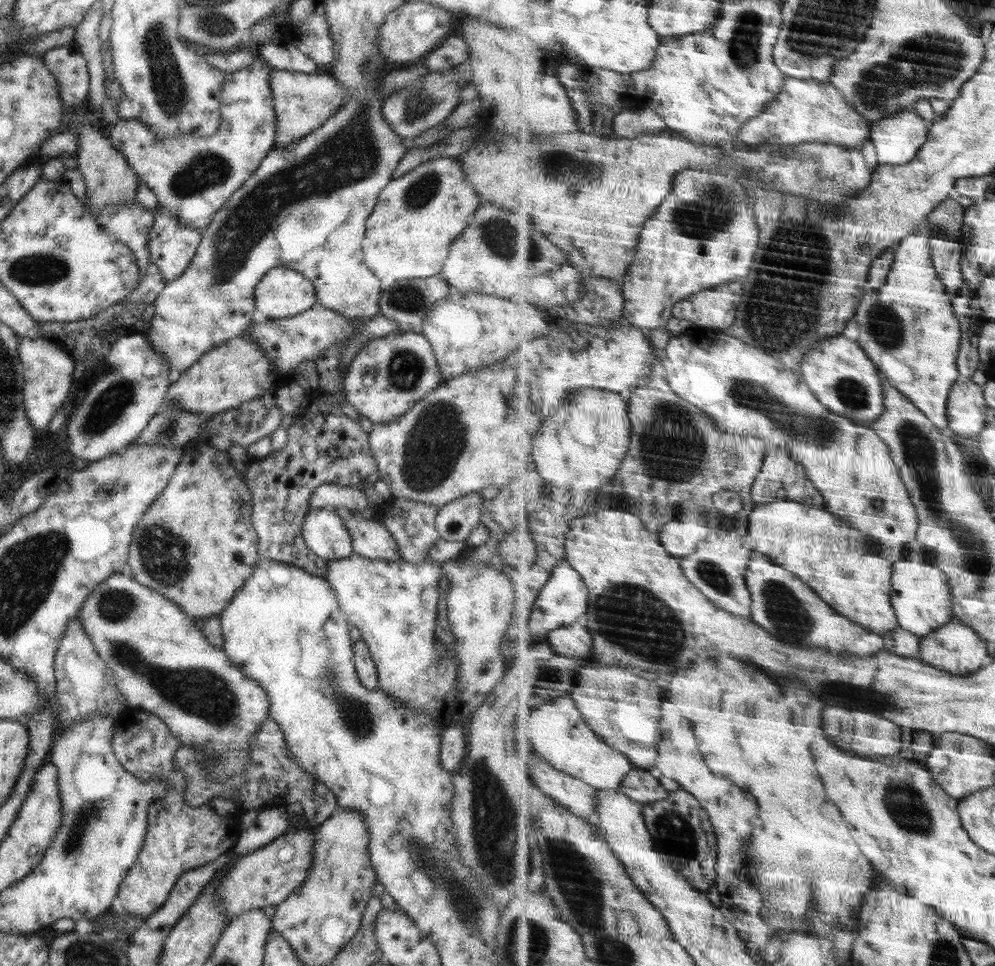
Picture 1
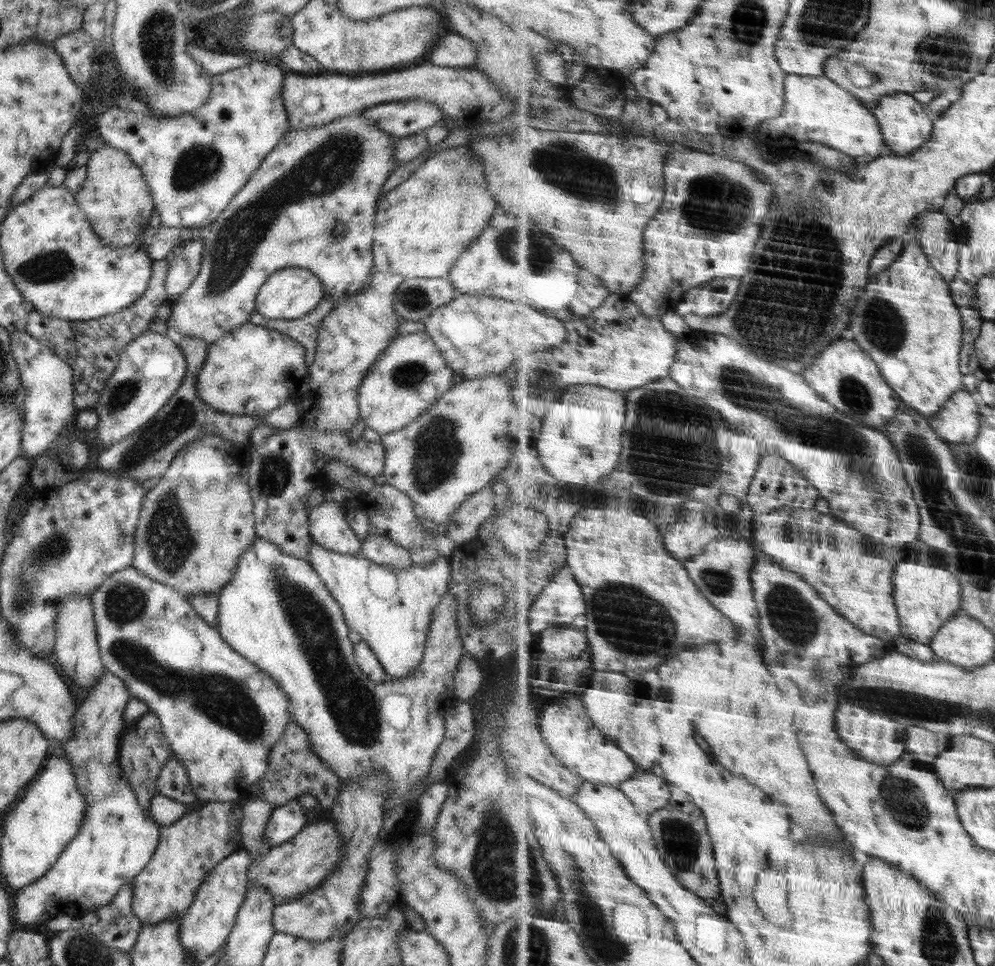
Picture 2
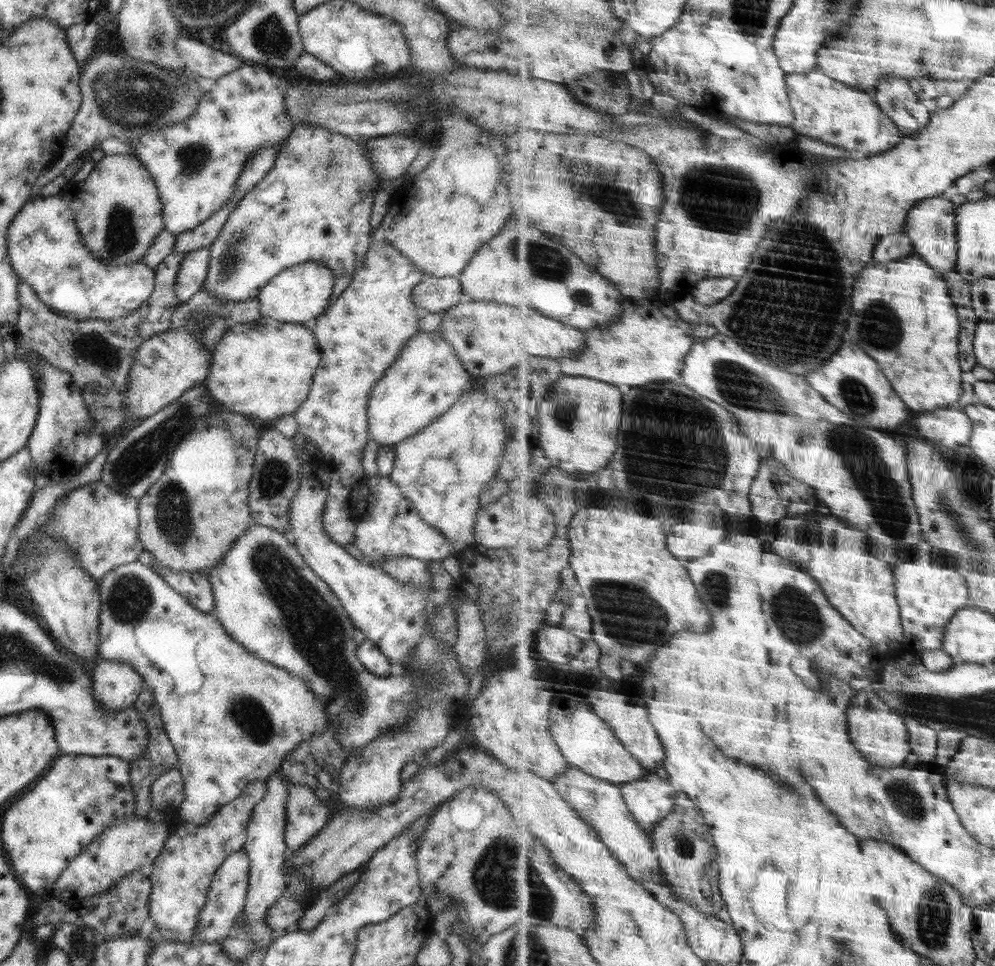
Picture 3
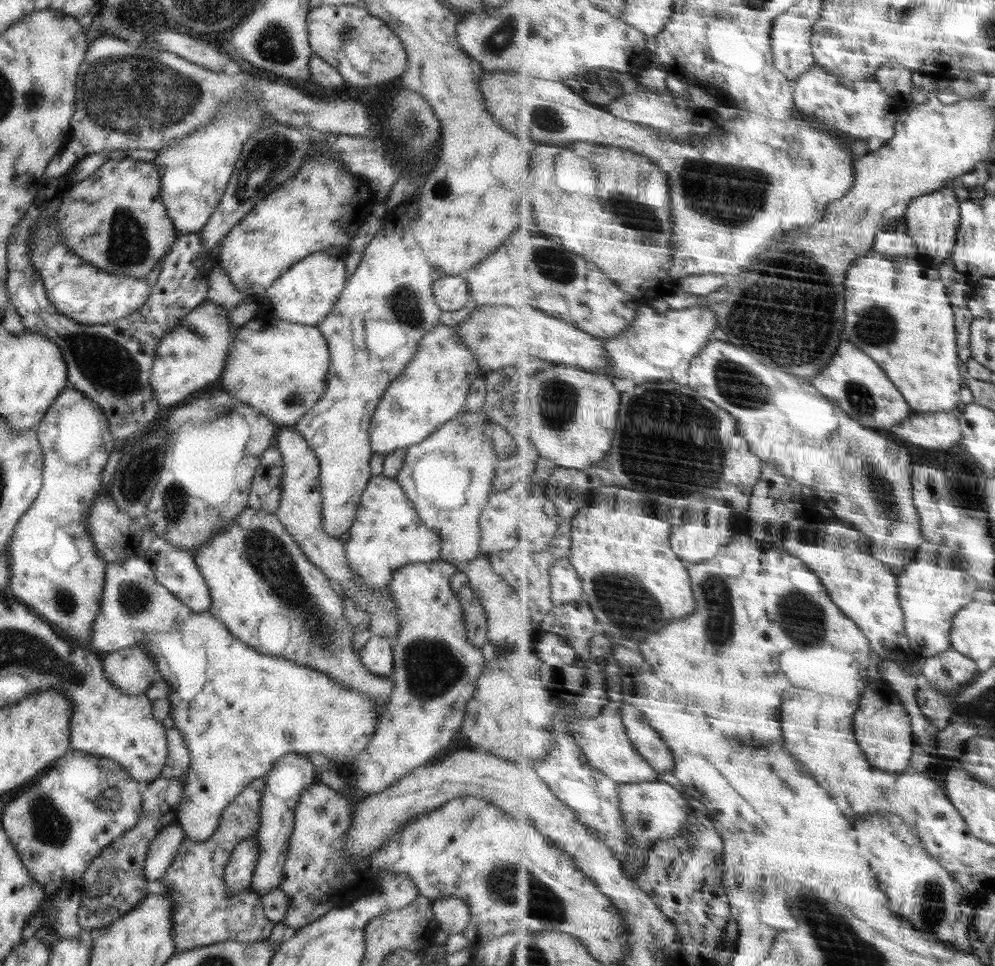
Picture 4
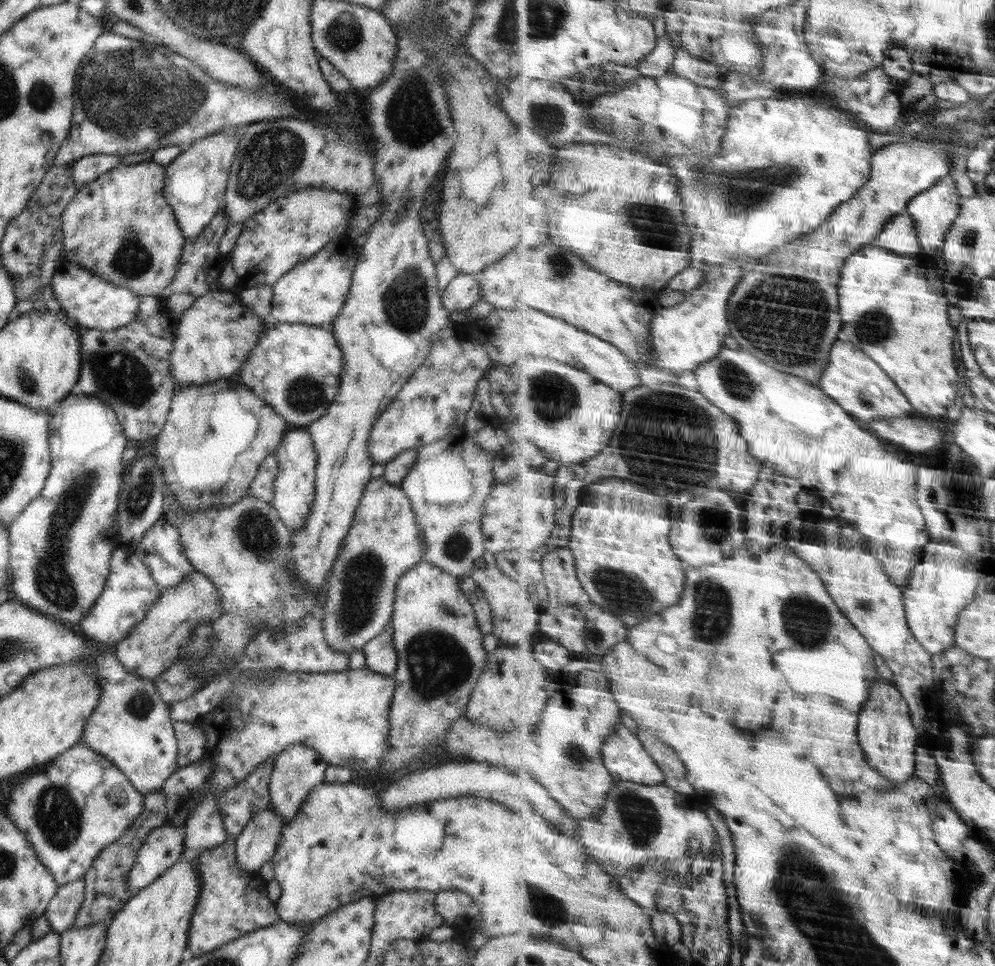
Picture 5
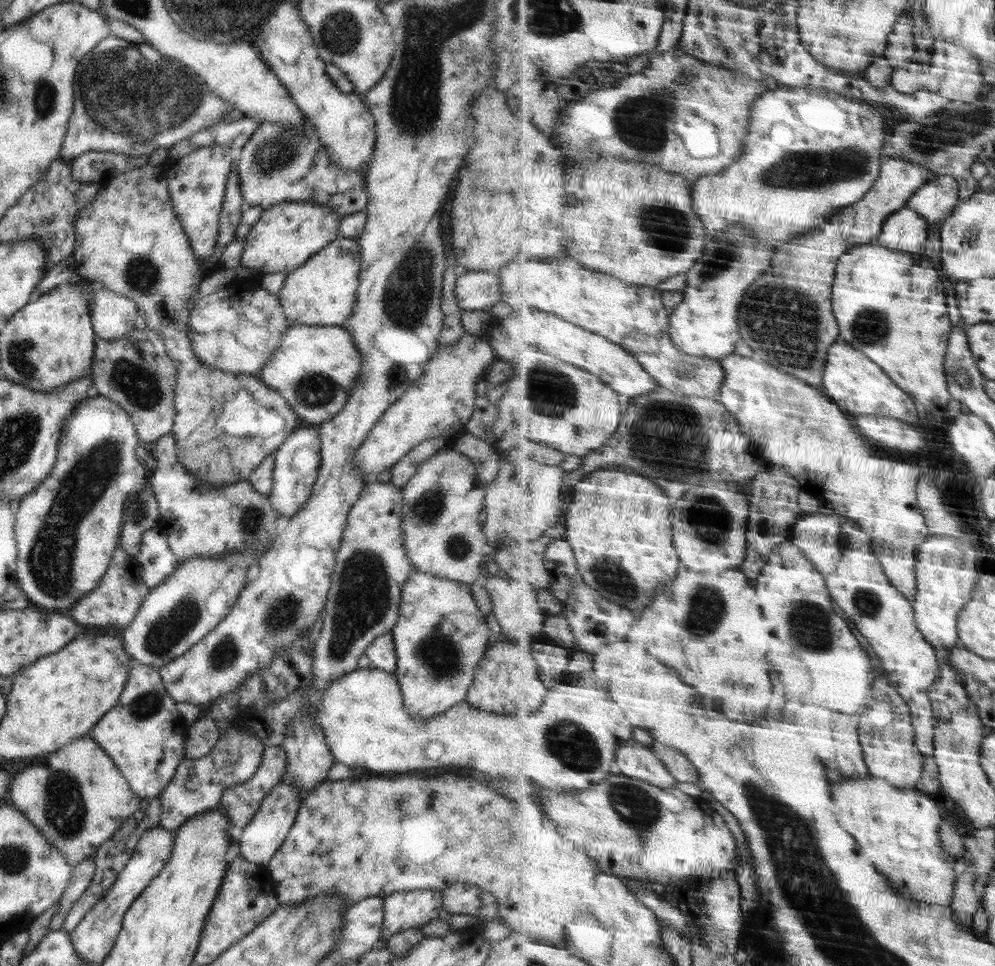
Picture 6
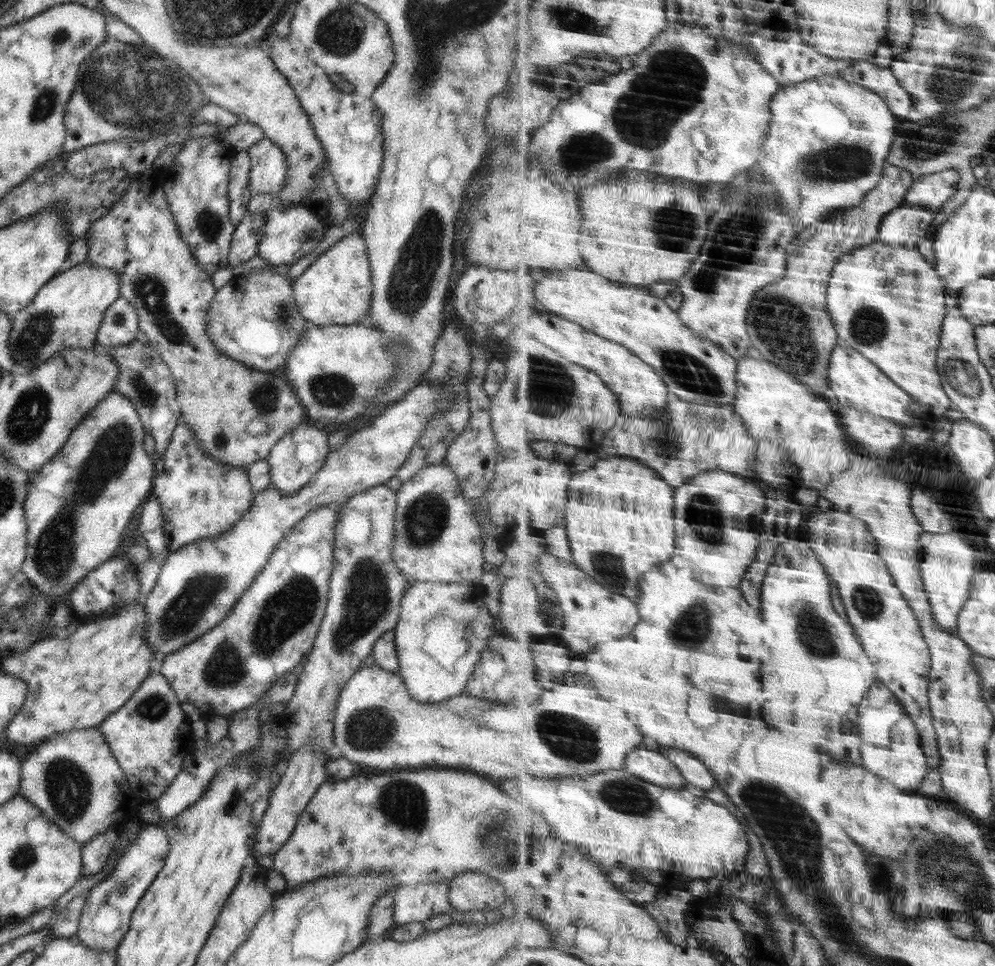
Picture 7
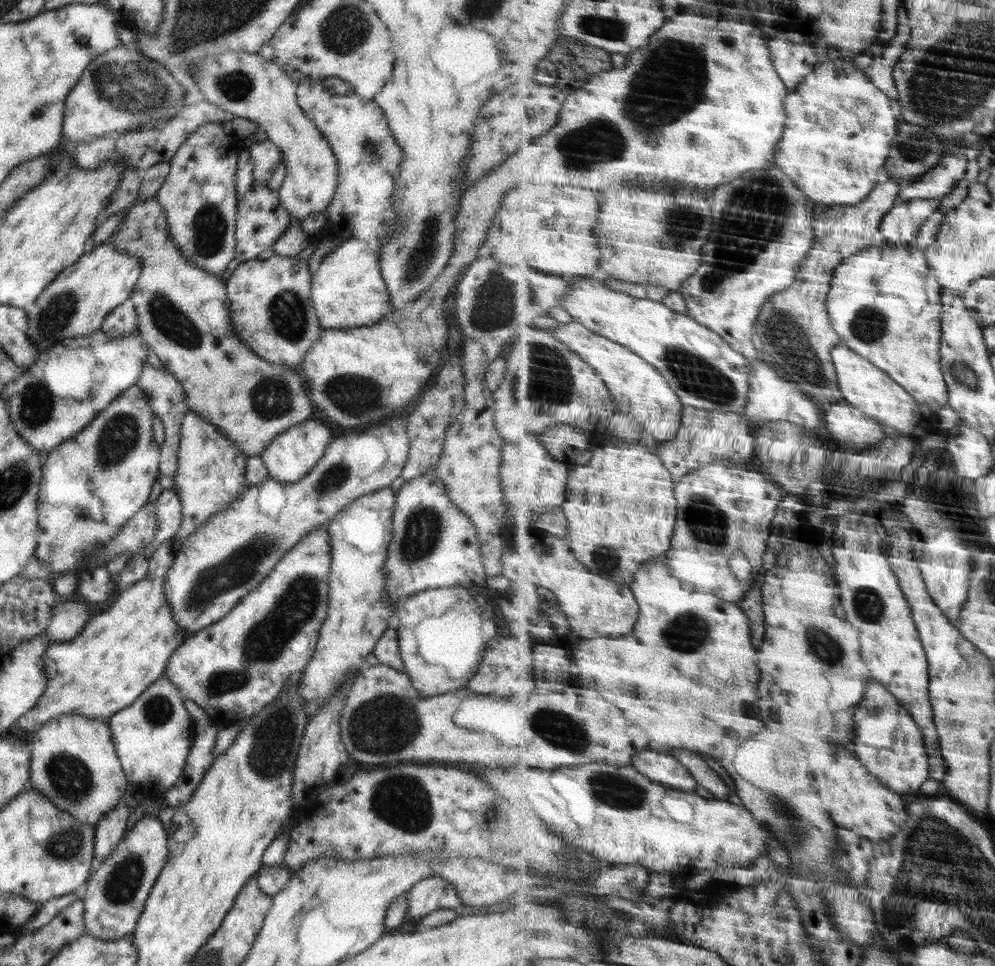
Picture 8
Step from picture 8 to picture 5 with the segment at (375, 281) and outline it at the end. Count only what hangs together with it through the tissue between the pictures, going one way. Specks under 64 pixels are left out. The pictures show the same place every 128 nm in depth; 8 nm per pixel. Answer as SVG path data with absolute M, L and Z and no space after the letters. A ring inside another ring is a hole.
M342 234L333 238L308 260L295 264L294 268L291 268L271 287L272 319L278 322L290 322L290 324L302 323L329 327L344 308L344 300L353 282L352 274L358 257L355 241Z

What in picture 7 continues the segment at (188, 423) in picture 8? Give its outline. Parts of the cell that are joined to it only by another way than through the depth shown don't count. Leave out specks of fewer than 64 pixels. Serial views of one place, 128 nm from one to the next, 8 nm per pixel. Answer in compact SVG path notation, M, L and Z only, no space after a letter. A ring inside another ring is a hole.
M180 421L174 428L170 446L157 462L152 495L159 499L167 519L164 536L169 553L200 539L220 537L243 518L252 505L255 494L246 468L234 467L210 457L210 453L198 445L196 435L184 422Z

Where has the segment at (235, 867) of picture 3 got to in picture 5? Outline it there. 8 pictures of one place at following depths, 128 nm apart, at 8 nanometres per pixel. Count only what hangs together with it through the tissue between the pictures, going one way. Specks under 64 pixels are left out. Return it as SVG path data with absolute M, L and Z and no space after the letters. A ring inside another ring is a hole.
M272 807L256 813L235 840L236 863L244 872L257 874L258 870L274 856L284 821Z

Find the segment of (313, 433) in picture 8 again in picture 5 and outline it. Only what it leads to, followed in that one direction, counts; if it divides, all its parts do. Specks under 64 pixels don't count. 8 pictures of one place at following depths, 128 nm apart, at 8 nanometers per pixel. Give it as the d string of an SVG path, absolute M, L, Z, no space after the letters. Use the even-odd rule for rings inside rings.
M291 427L283 434L274 455L278 462L278 474L275 478L272 504L287 529L299 532L305 524L315 496L317 456L308 430L304 427Z

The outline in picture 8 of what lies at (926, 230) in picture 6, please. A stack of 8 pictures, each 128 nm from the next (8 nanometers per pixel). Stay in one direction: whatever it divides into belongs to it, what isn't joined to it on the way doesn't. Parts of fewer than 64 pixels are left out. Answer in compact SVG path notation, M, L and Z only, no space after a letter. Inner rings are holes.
M917 198L914 201L898 200L882 223L885 242L892 244L914 244L922 225L942 206L940 198Z

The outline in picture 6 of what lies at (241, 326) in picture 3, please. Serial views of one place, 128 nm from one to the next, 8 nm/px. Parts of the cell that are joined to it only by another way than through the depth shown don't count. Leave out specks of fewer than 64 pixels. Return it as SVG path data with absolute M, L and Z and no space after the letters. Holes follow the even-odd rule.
M292 323L284 332L275 356L258 372L266 385L282 393L301 425L319 426L342 410L350 388L356 386L360 372L365 369L362 362L362 353L346 327Z

